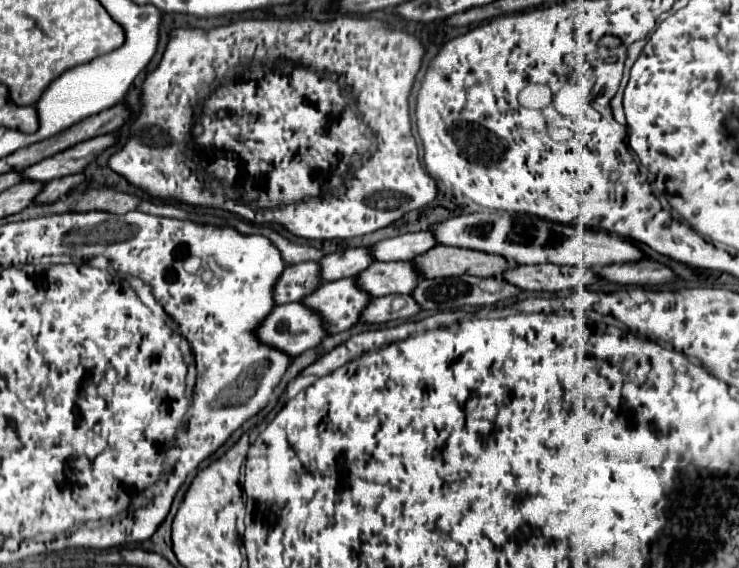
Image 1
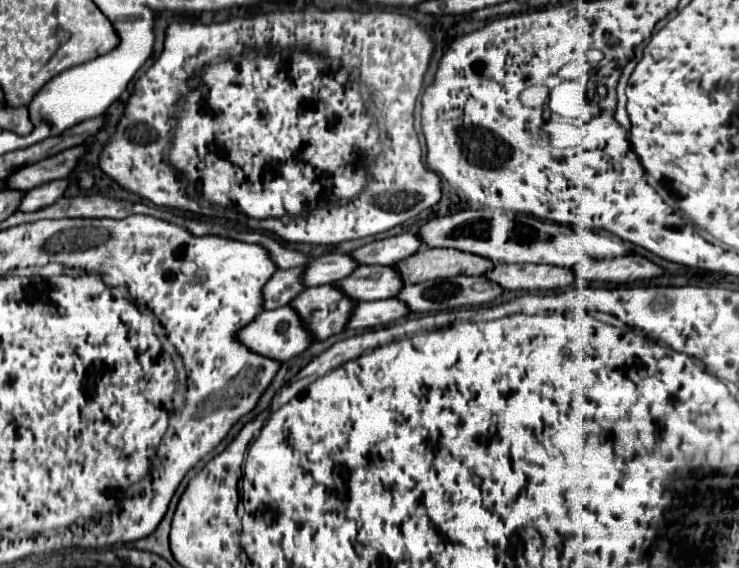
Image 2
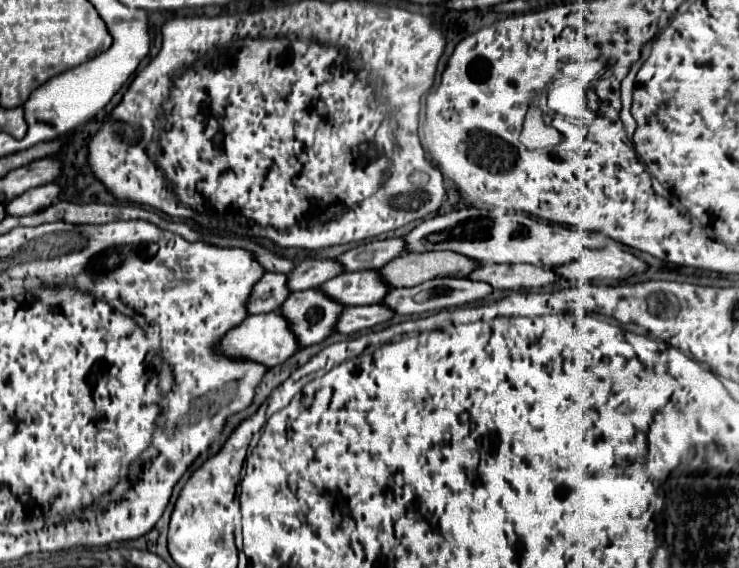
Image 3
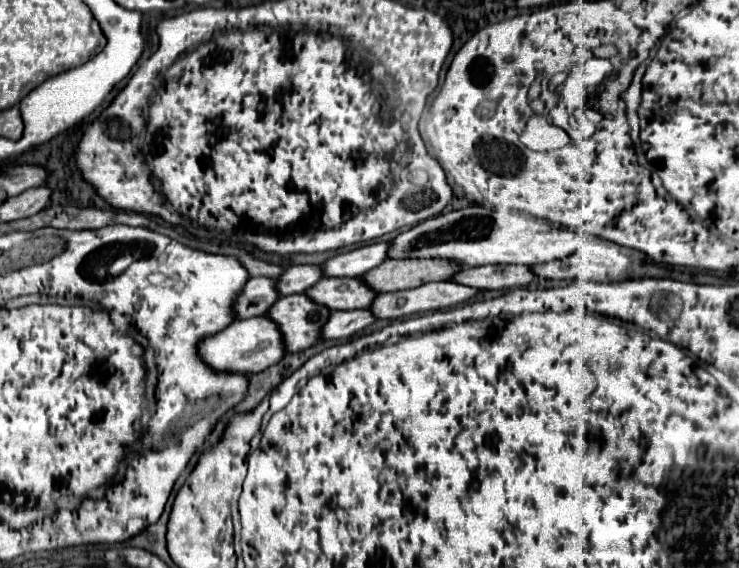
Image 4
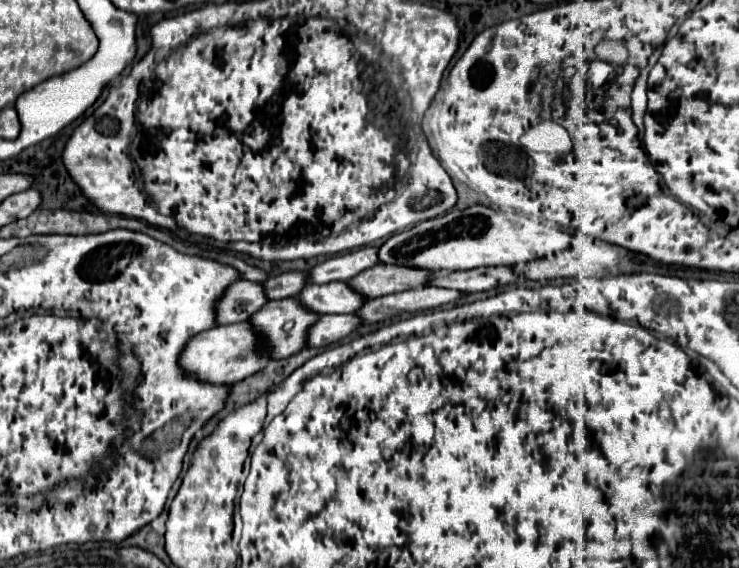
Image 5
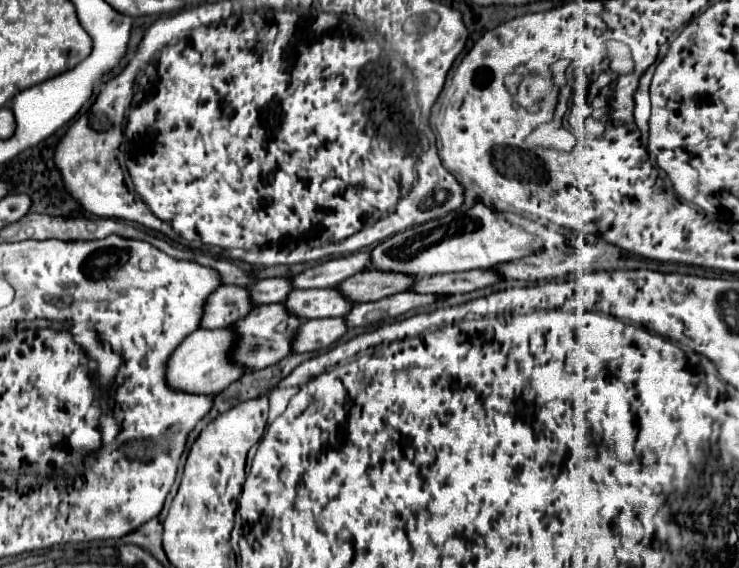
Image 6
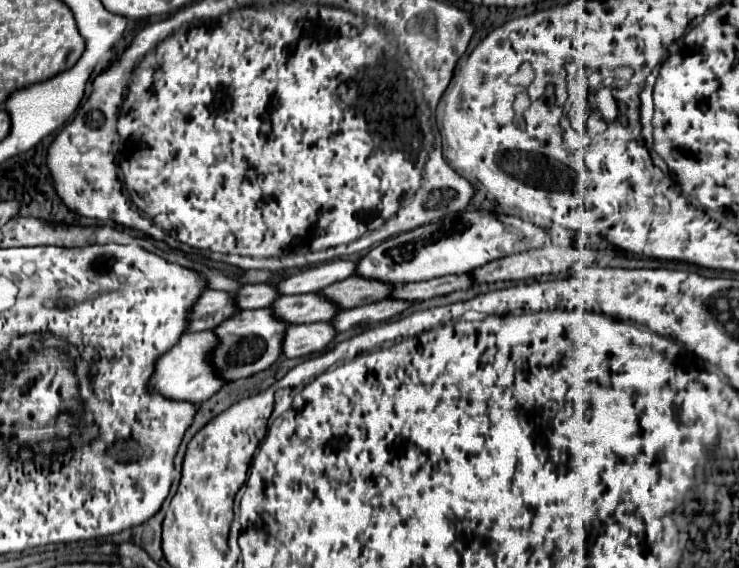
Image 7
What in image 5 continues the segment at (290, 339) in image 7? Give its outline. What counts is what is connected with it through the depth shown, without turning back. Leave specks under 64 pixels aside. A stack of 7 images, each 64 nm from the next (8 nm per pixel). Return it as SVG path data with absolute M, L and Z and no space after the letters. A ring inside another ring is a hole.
M326 314L326 316L318 318L318 322L314 322L314 326L310 326L308 336L306 336L306 346L322 348L322 346L334 344L334 342L346 338L358 326L360 326L360 322L358 322L358 316L354 316L354 314L342 314L342 316Z

